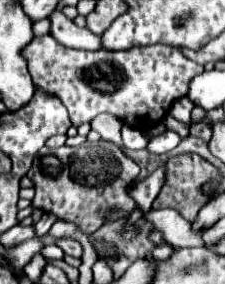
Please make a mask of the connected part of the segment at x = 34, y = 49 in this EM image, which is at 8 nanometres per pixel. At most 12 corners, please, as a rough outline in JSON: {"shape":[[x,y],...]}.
{"shape":[[167,45],[23,57],[79,127],[99,113],[147,129],[203,65]]}

